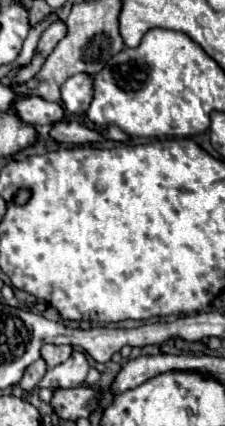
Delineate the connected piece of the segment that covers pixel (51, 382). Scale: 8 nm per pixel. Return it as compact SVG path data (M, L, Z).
M74 350L72 356L54 366L54 368L48 368L46 376L38 382L38 388L76 388L76 386L82 386L84 380L86 380L86 374L88 374L88 360L86 360L86 354L82 350Z

